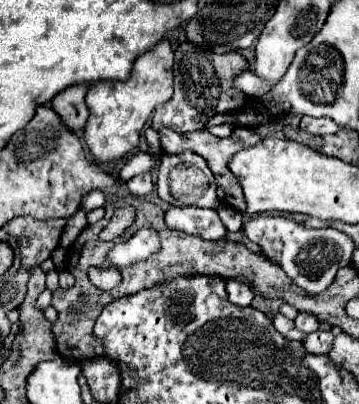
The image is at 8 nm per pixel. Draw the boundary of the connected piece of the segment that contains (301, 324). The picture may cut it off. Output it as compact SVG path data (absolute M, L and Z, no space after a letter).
M300 311L298 313L298 317L294 319L294 323L296 323L296 327L302 331L302 333L312 333L312 331L316 331L320 325L318 325L318 319L312 315L312 313L304 313L304 311Z

